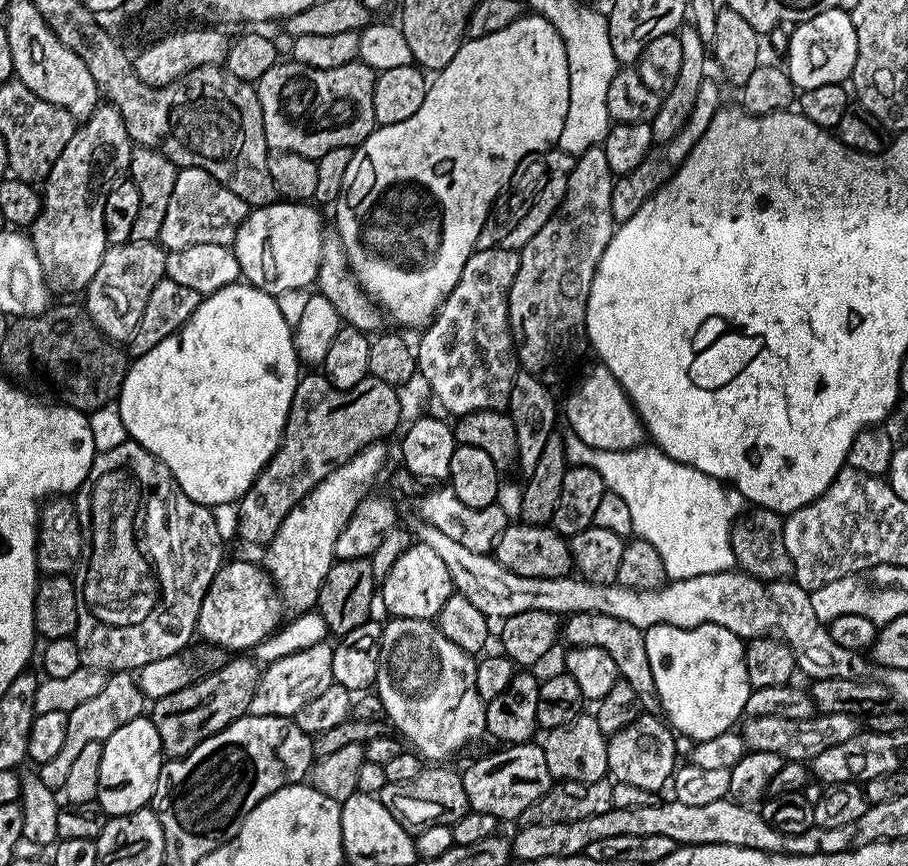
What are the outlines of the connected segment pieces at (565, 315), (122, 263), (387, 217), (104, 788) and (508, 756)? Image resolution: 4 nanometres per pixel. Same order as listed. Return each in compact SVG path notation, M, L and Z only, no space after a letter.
M603 147L590 148L577 155L574 170L567 177L566 194L558 210L550 222L546 222L546 226L542 226L542 230L538 230L538 234L534 234L534 238L519 249L518 274L514 274L508 295L508 330L512 334L512 347L519 367L549 386L556 386L560 375L583 354L584 348L586 352L589 347L586 302L590 298L590 282L594 282L598 262L614 231L610 210L614 177L610 165L606 163Z
M142 240L108 247L102 258L102 266L98 266L98 274L94 274L88 283L83 297L85 300L82 300L97 330L109 340L131 341L142 318L142 310L146 310L146 298L150 298L150 290L154 290L154 286L165 279L165 270L166 252L159 243Z
M522 14L517 20L510 22L510 26L502 26L502 30L486 34L486 38L465 39L458 54L454 54L454 58L450 58L450 62L446 62L446 66L435 73L426 90L426 98L422 98L422 106L418 106L418 111L413 116L402 122L379 125L363 142L352 149L350 166L346 166L346 178L342 178L340 197L334 202L334 231L340 236L348 259L348 268L352 271L352 279L391 323L393 320L404 328L416 328L415 330L423 330L432 323L436 313L446 302L450 290L458 286L458 278L462 278L466 262L476 251L479 231L484 224L489 223L488 211L491 210L492 203L499 198L500 191L511 182L516 167L535 152L543 154L557 147L569 103L570 73L562 38L546 18L535 14Z
M147 715L134 718L126 722L126 726L118 726L108 737L102 741L102 766L98 769L98 794L95 803L108 817L121 816L122 814L134 814L134 810L142 810L153 803L156 787L158 786L158 774L166 762L162 738L158 738L158 726Z
M539 743L509 744L492 752L481 760L476 760L462 775L466 786L466 798L469 809L482 814L494 814L497 821L515 821L542 794L546 794L553 786L550 766L546 766L546 754Z

